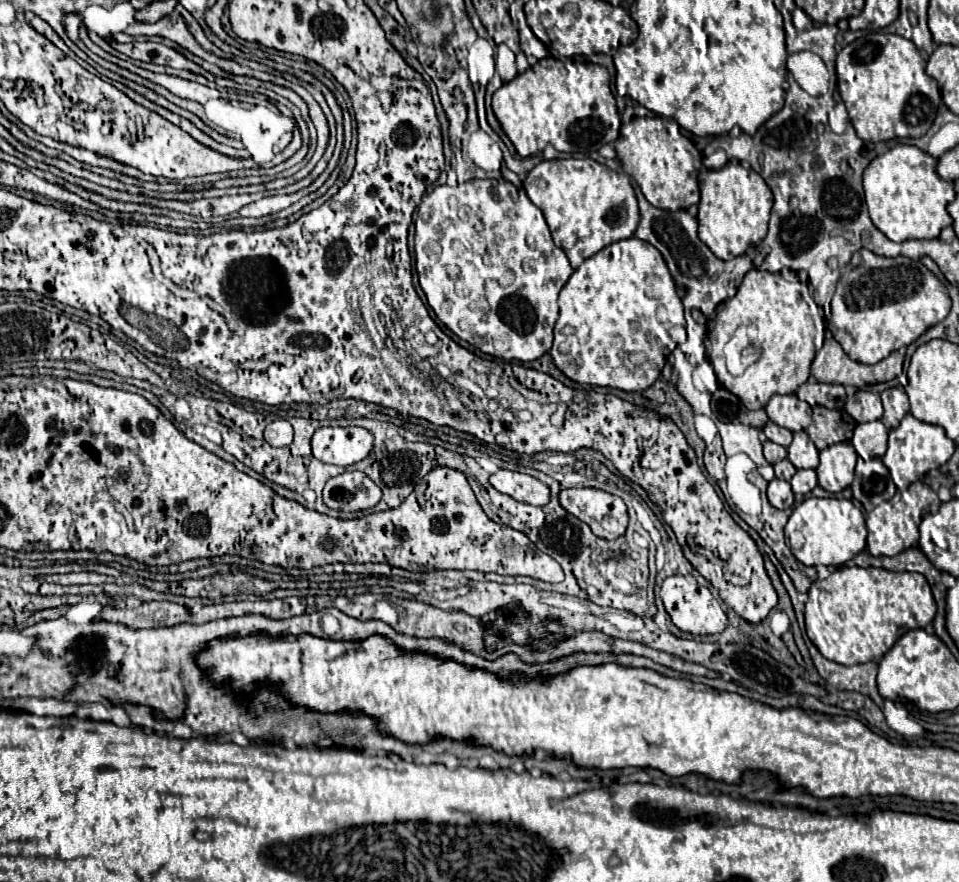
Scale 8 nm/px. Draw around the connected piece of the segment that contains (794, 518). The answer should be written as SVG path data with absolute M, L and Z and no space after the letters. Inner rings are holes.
M827 497L827 499L805 499L791 515L785 535L789 539L793 555L807 567L817 567L817 565L845 565L851 561L857 553L861 553L866 548L867 527L865 517L860 509L857 509L851 501L847 499L837 499L837 497ZM799 535L803 535L805 543L799 549Z

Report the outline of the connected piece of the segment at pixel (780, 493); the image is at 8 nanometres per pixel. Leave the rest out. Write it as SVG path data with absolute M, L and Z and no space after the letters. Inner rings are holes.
M773 479L767 487L767 497L777 509L789 509L793 505L793 491L785 479Z

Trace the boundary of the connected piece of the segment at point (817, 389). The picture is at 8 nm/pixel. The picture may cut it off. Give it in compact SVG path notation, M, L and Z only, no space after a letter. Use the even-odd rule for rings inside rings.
M809 379L797 389L797 397L813 405L823 405L827 409L843 409L845 405L845 389L843 385L825 385Z

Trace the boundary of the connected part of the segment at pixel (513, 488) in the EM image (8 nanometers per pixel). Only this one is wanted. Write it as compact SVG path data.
M499 469L497 473L491 475L491 485L501 491L511 495L513 499L529 505L547 505L551 499L551 491L545 483L531 475L523 475L517 471L507 471Z

